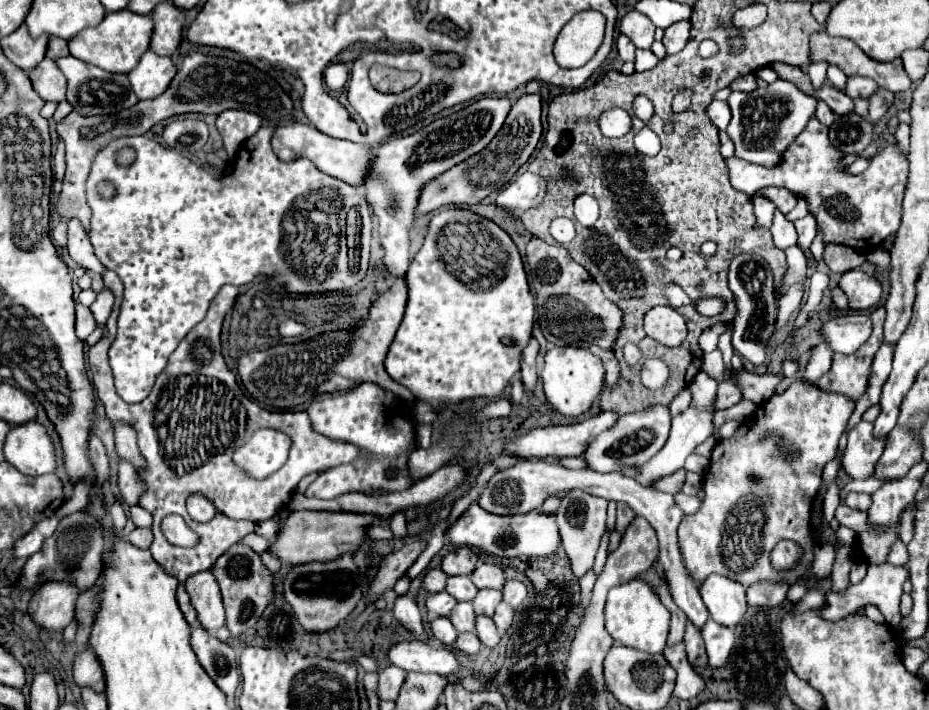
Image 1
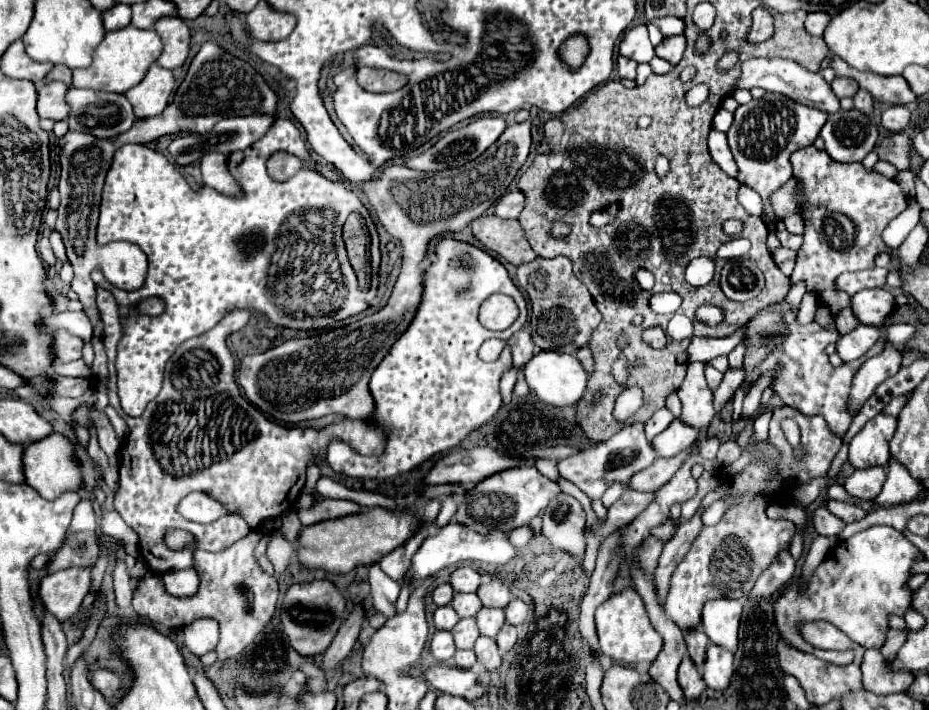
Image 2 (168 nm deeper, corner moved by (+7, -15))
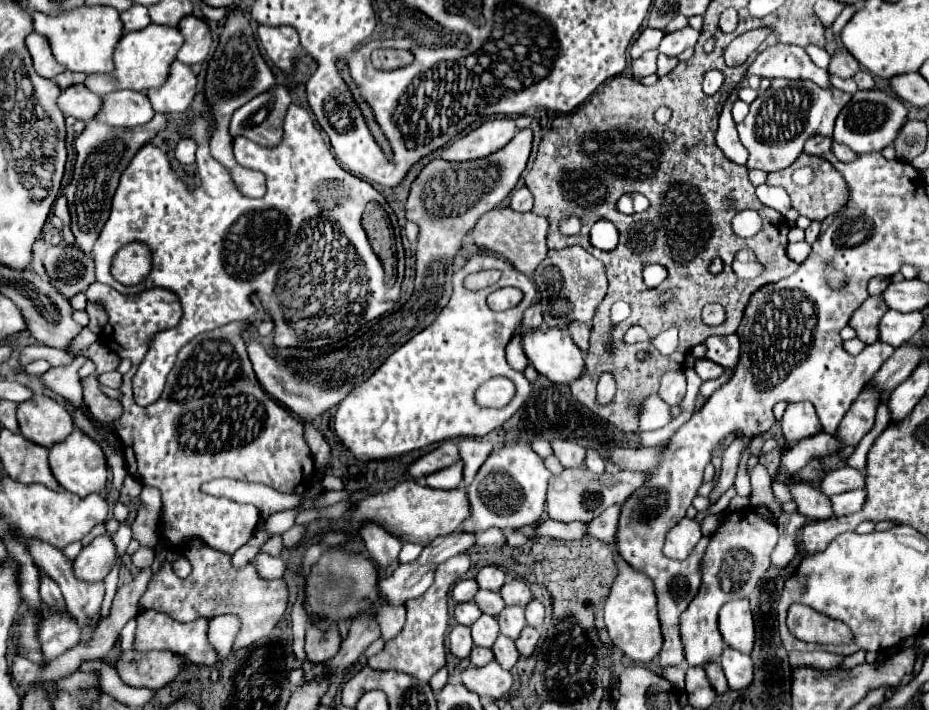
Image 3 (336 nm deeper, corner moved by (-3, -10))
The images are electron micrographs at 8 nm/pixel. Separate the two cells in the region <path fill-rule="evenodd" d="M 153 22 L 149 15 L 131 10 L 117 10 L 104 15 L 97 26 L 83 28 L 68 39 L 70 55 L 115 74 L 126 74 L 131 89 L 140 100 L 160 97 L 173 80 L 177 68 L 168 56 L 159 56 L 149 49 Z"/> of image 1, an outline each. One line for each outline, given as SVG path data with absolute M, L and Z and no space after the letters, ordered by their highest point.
M117 10L104 15L97 26L83 28L71 39L68 39L70 55L93 64L102 70L115 74L126 74L131 72L140 57L149 50L149 43L153 31L153 22L149 15L135 14L131 10Z
M146 50L140 57L138 65L128 72L131 89L140 100L160 97L173 80L177 68L168 56L159 56Z

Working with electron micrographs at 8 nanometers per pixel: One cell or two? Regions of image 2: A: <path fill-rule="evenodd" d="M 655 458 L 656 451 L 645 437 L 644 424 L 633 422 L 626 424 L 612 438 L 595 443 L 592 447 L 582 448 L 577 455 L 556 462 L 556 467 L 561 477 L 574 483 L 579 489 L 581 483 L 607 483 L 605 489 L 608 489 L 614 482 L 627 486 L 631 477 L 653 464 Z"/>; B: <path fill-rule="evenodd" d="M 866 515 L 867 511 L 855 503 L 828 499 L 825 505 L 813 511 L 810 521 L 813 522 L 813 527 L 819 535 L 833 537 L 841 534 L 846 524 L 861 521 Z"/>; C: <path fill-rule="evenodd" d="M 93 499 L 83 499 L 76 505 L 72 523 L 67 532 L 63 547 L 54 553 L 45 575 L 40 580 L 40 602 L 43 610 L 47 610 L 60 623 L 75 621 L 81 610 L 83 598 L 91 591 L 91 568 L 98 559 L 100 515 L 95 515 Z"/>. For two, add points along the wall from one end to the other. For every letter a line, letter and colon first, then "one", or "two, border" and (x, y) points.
A: one
B: two, border (824, 506), (835, 515), (845, 524)
C: two, border (90, 568), (88, 566), (70, 566), (45, 573)

